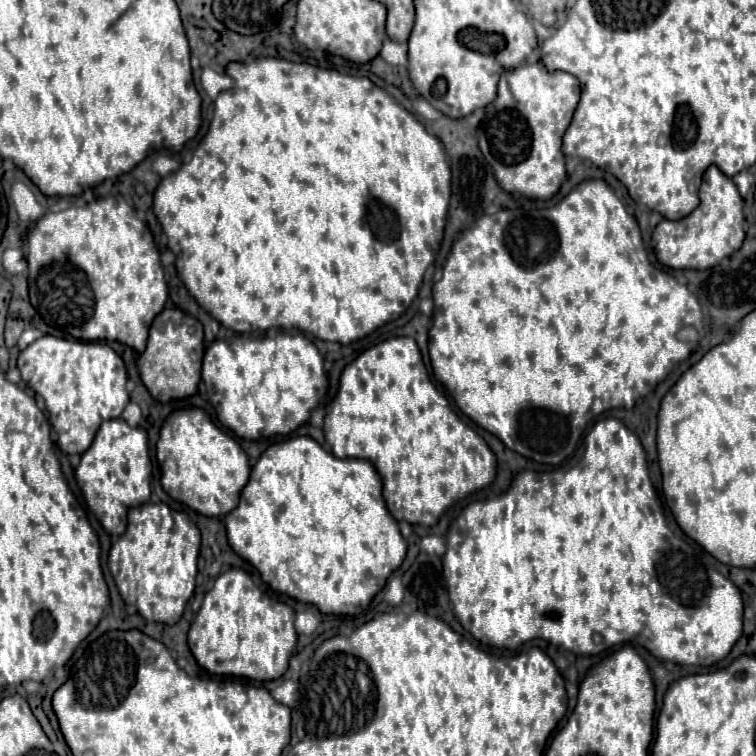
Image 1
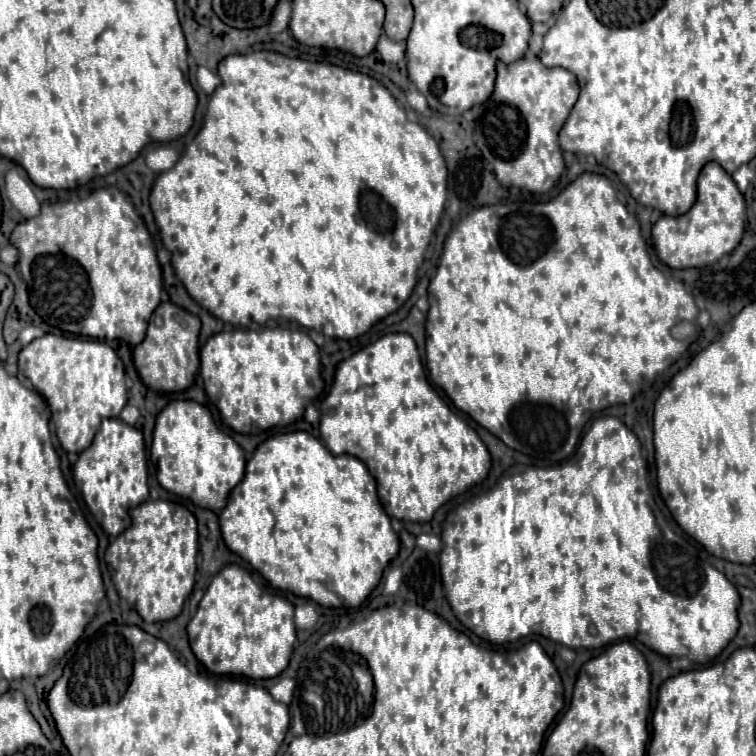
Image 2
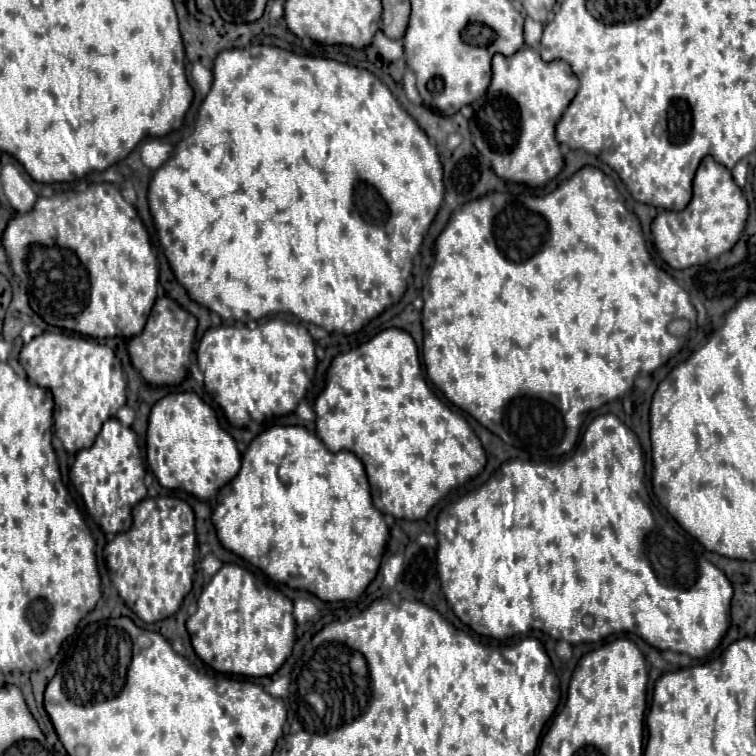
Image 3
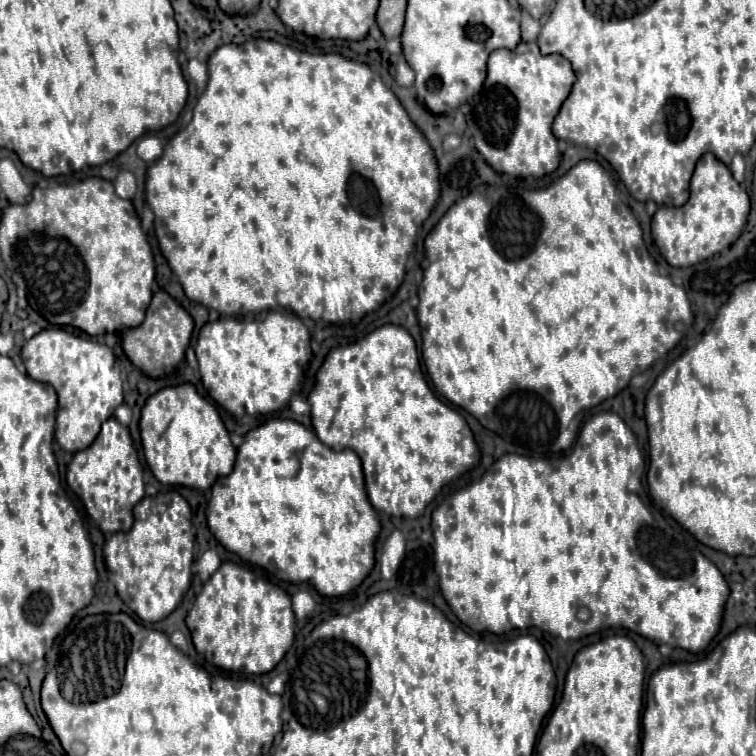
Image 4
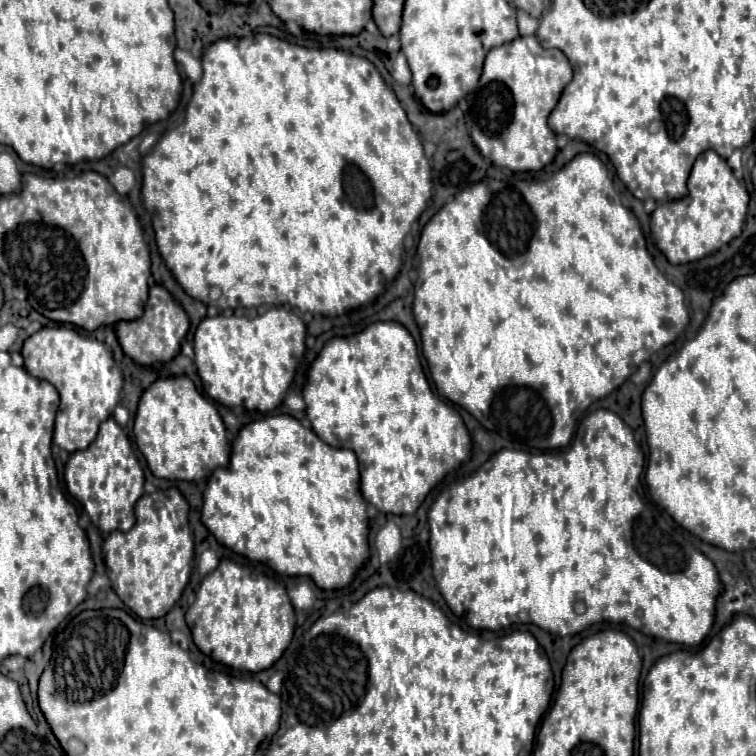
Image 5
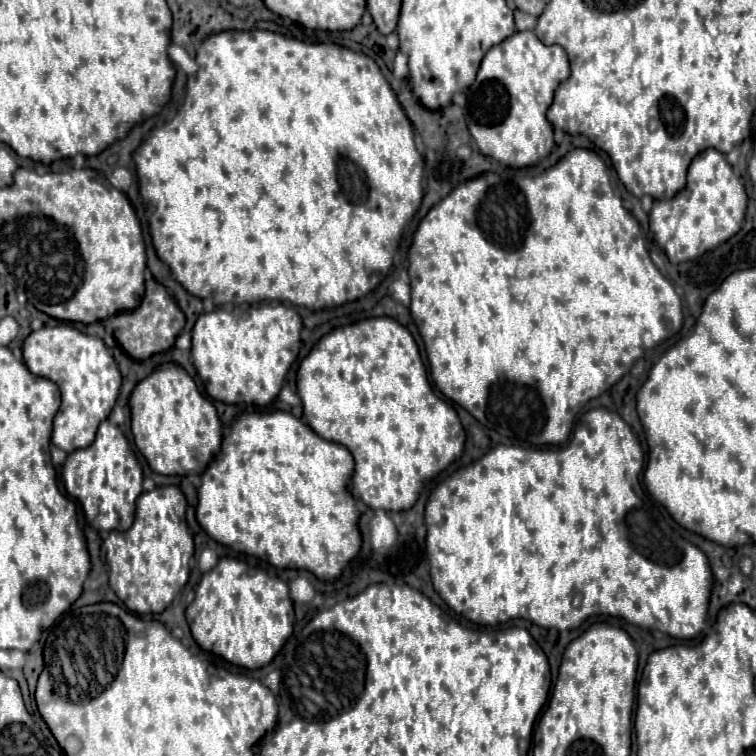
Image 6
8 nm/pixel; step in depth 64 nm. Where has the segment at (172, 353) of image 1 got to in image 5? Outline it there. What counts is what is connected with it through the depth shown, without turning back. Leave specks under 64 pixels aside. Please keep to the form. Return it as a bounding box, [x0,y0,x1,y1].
[114,284,190,366]

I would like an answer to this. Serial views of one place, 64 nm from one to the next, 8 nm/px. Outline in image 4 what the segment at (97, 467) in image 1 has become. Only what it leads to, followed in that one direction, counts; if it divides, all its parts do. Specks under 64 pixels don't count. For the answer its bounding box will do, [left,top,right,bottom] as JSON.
[66,418,144,534]

